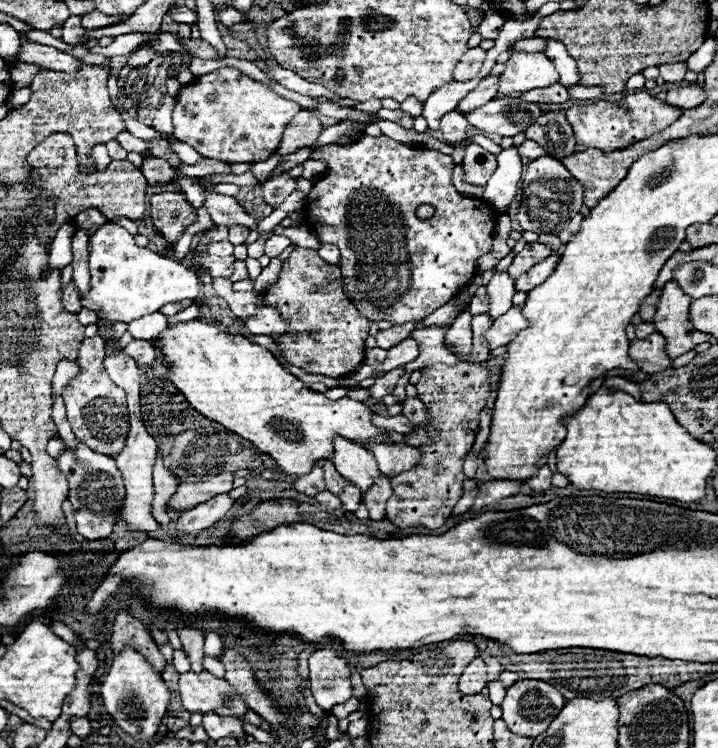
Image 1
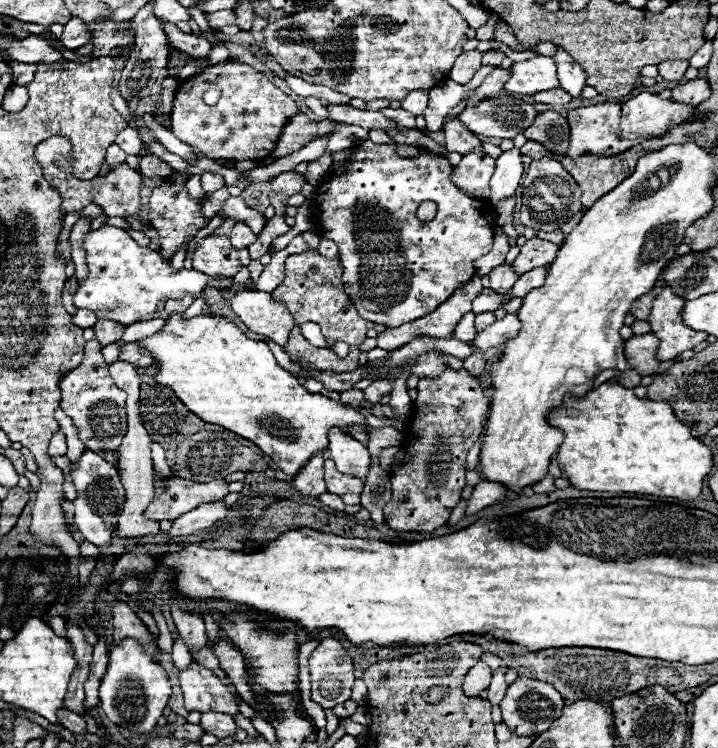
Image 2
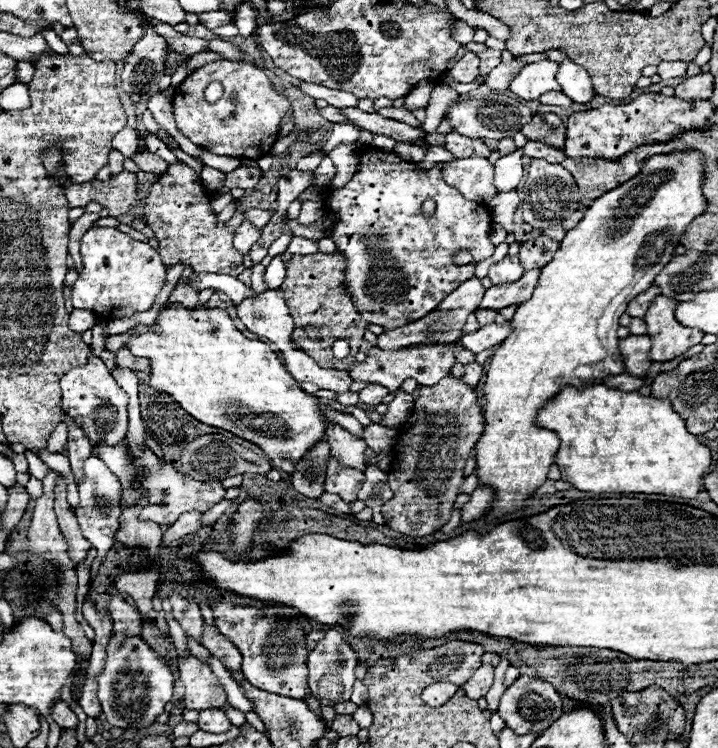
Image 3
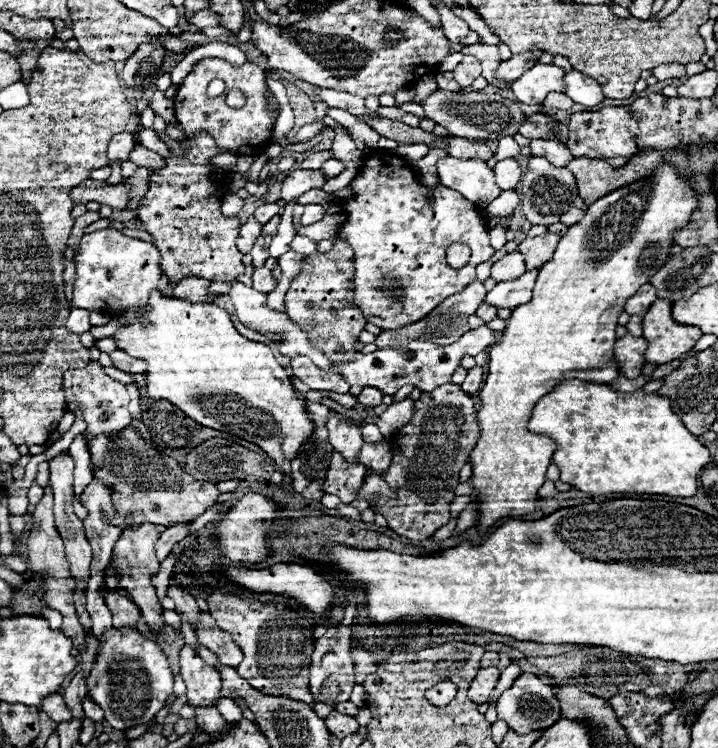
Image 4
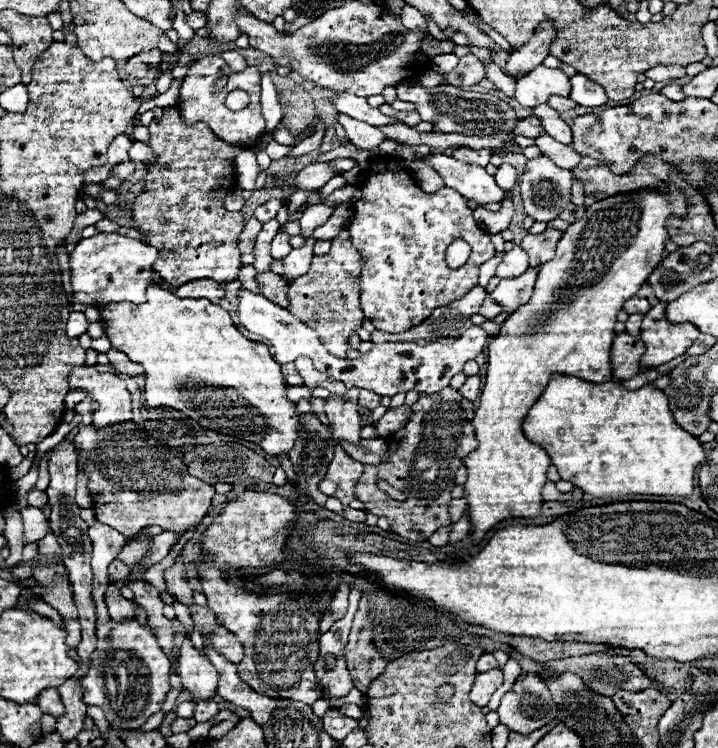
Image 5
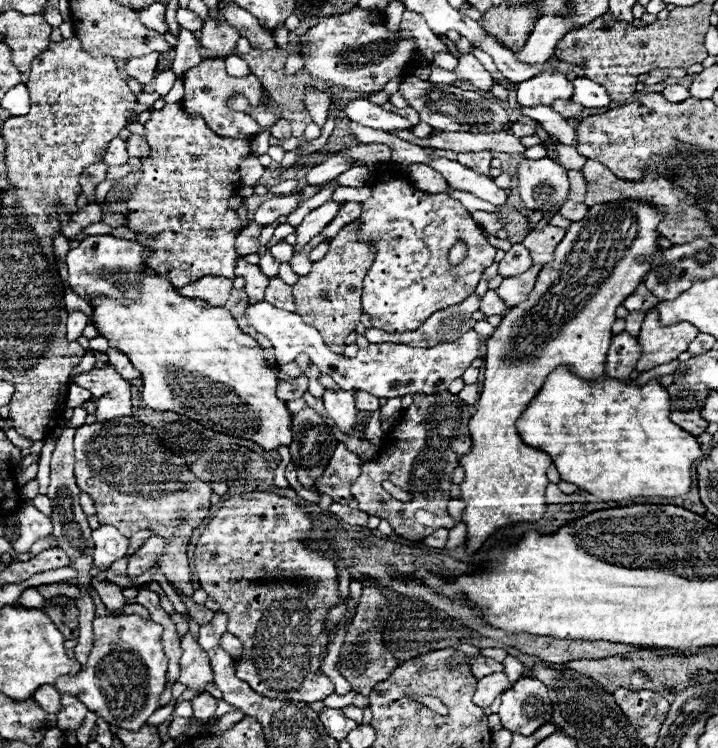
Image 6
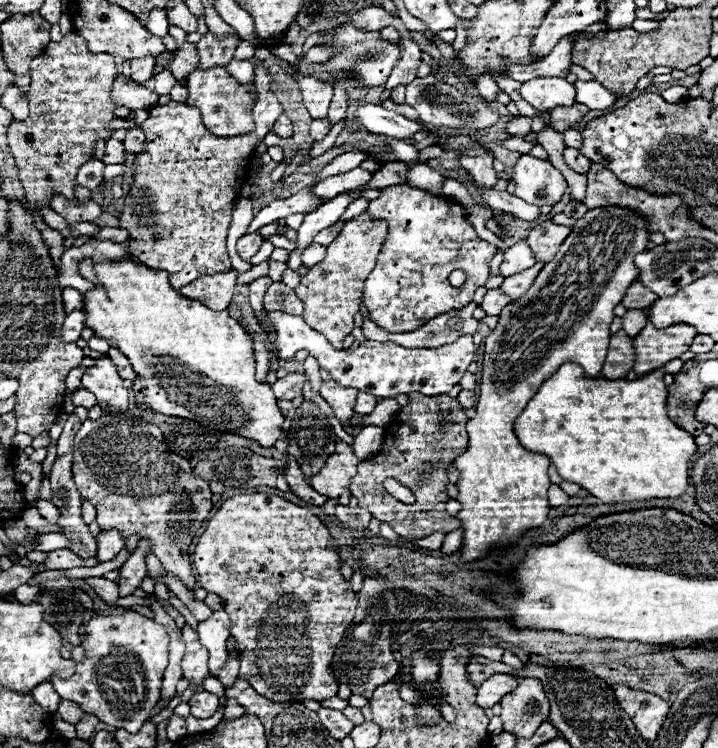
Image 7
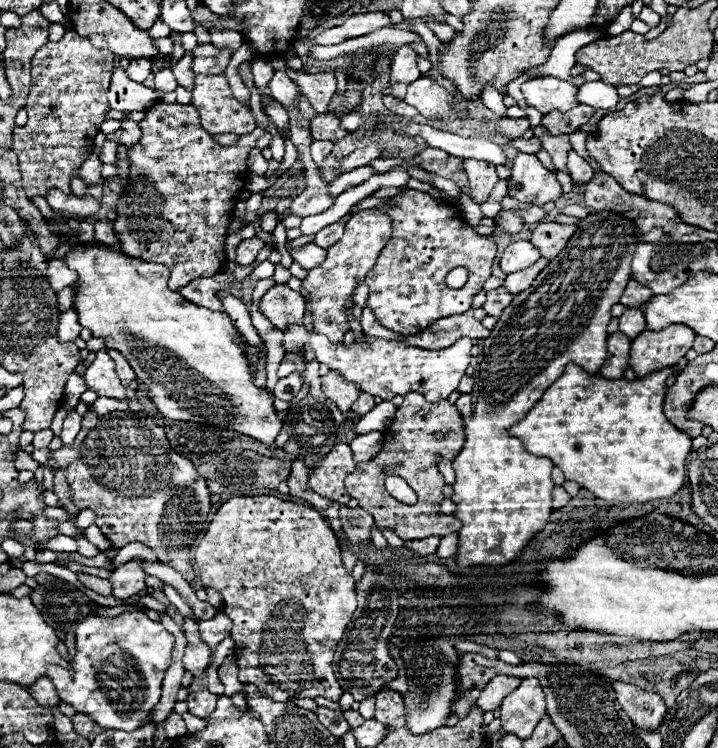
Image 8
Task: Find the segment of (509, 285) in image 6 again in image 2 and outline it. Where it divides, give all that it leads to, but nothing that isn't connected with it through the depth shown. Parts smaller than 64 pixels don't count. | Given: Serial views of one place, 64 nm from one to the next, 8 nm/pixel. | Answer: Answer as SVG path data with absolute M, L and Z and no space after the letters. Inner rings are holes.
M548 264L548 266L538 266L538 268L534 268L534 270L522 274L522 276L518 278L518 282L514 284L514 288L512 288L512 298L516 298L516 296L524 298L532 288L542 286L542 282L544 282L544 278L546 278L546 274L548 274L548 268L550 268L550 264ZM484 288L484 290L476 296L476 300L472 302L472 312L474 312L474 314L480 314L480 312L494 312L494 310L498 308L498 302L502 302L502 298L496 296L492 290Z

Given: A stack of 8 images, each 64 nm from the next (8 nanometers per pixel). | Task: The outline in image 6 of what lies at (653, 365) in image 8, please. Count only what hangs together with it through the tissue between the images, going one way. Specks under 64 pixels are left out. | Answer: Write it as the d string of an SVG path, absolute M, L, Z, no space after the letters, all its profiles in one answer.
M650 310L642 322L638 342L642 344L642 356L636 370L646 372L660 364L668 364L678 358L678 354L688 350L688 344L698 336L698 330L688 322L674 326L662 326L658 312Z

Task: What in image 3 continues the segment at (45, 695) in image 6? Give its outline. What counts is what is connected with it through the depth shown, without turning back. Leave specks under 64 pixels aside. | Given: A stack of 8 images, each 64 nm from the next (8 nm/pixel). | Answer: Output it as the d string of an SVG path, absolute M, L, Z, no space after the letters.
M58 700L58 702L54 704L52 718L60 724L60 728L70 728L70 730L76 730L76 726L78 726L78 716L70 710L70 706L68 706L64 700Z

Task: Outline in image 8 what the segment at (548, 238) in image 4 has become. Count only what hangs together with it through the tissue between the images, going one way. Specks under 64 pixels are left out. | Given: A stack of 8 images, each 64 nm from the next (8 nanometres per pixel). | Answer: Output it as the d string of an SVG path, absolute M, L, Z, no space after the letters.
M540 222L538 228L532 232L530 242L540 250L540 256L550 260L558 256L558 250L566 246L570 234L574 234L574 224L558 224L558 222Z

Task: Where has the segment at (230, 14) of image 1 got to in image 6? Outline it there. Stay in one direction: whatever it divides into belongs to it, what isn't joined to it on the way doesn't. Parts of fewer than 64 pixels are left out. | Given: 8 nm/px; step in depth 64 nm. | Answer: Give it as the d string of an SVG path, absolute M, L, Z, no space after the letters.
M178 8L178 14L176 14L176 20L182 28L190 30L190 32L196 32L202 28L202 20L198 18L198 14L194 14L192 10L184 10L184 8Z

